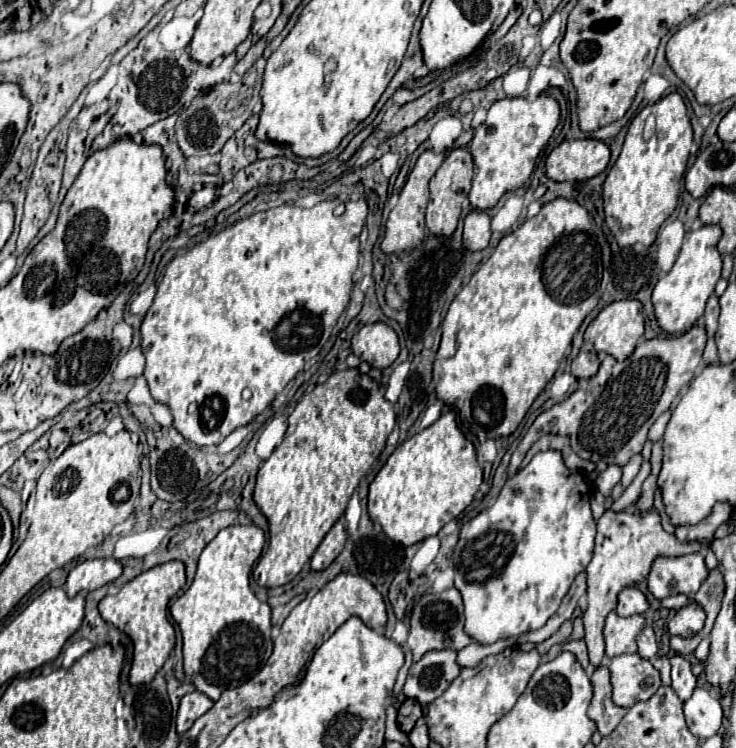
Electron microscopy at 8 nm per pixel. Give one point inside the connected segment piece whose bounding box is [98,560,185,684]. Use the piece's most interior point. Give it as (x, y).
(139, 609)

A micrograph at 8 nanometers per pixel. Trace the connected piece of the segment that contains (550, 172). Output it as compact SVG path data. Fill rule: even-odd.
M595 138L565 140L547 158L547 176L555 182L584 182L609 164L609 146Z

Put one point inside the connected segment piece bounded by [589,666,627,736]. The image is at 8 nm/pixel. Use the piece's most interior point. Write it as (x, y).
(602, 711)

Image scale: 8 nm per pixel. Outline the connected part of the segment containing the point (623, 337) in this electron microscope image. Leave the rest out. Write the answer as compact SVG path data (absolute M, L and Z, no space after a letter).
M639 300L611 302L587 326L585 340L593 342L597 352L625 360L643 336L643 324L643 304Z

